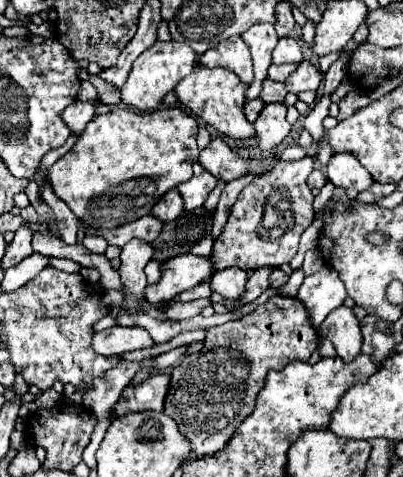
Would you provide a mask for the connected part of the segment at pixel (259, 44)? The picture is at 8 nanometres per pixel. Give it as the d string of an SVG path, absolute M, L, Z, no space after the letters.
M257 23L255 27L247 29L241 39L249 45L251 57L253 57L253 69L255 69L255 79L247 87L245 97L247 99L257 99L261 91L263 79L267 79L267 69L271 65L271 53L279 41L275 29L271 29L271 23Z

